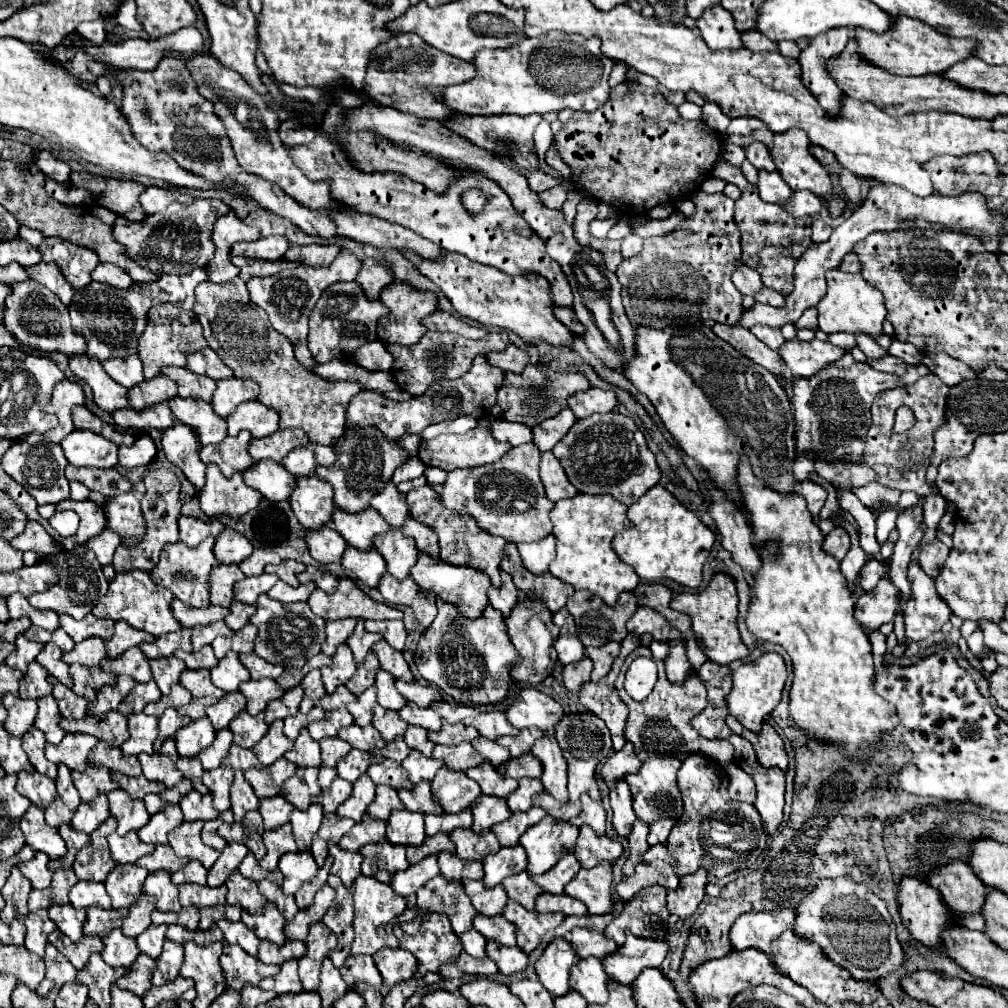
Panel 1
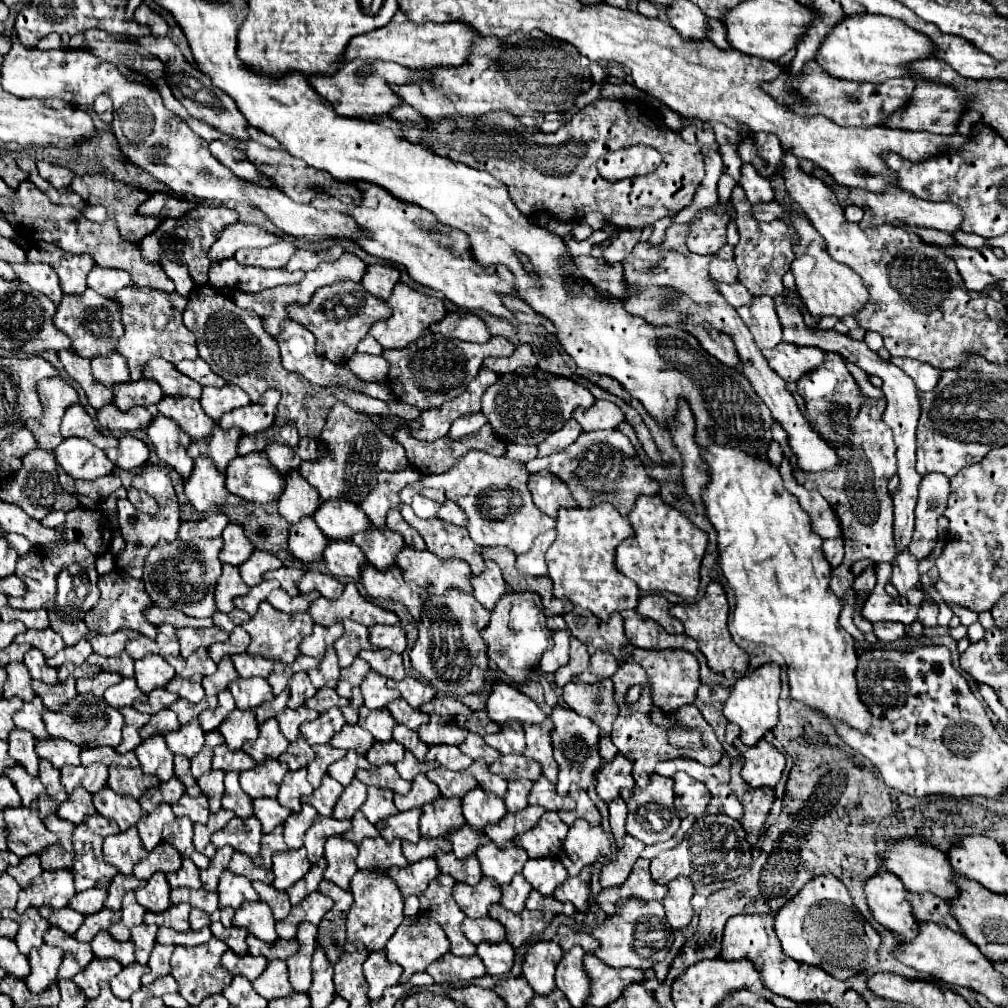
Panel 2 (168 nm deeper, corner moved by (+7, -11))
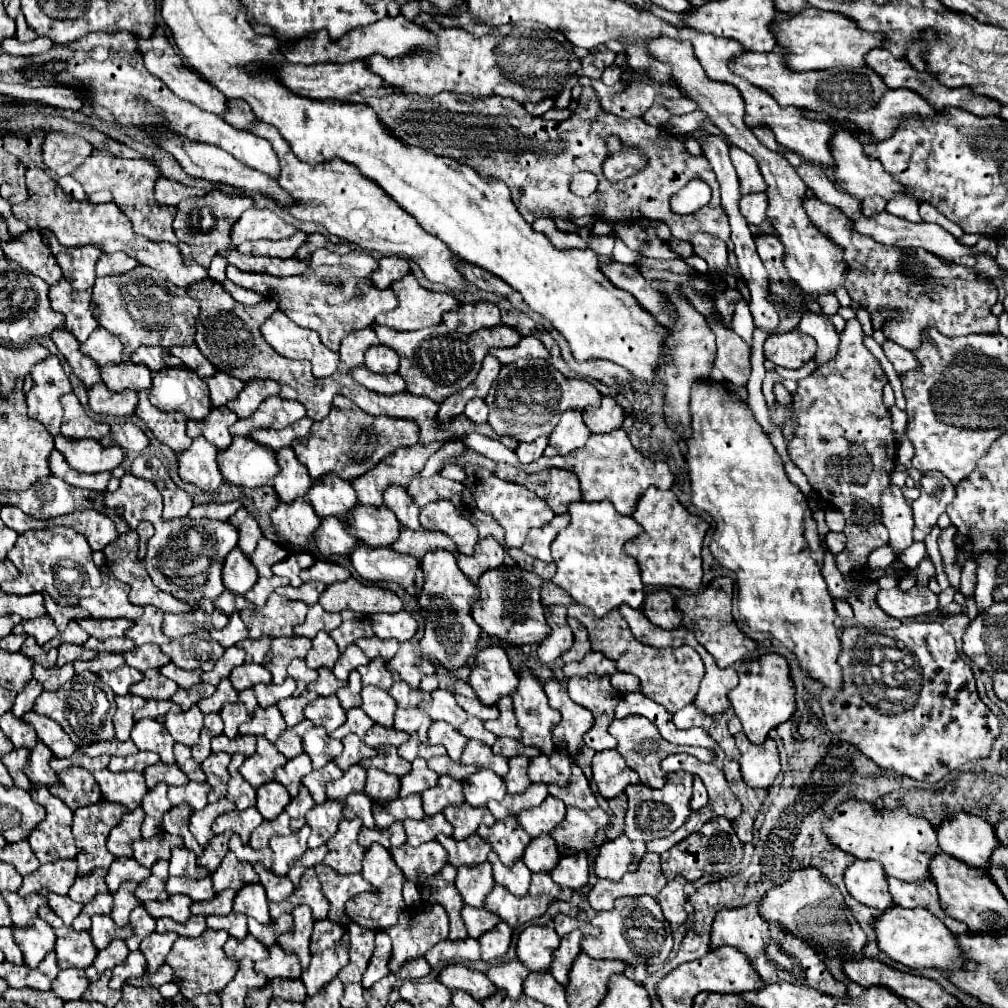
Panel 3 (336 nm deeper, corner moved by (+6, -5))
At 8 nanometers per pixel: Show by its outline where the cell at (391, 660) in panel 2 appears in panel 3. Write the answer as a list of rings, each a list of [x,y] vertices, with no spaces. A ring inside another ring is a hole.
[[[379,637],[359,639],[359,641],[355,641],[355,645],[359,645],[361,651],[363,651],[369,659],[375,659],[375,657],[391,659],[400,648],[400,643],[396,639],[379,639]]]

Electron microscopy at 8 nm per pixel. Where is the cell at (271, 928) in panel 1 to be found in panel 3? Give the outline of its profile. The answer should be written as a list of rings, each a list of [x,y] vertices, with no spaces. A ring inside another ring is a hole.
[[[259,883],[257,885],[245,885],[243,889],[239,889],[235,903],[233,903],[233,911],[243,913],[247,917],[253,917],[263,925],[267,925],[271,921],[269,901],[267,901],[267,895],[263,893],[263,887]]]

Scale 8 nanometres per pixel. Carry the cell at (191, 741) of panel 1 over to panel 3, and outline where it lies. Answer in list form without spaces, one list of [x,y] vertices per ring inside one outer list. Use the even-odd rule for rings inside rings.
[[[197,705],[183,713],[167,713],[165,727],[177,743],[191,747],[195,741],[199,741],[199,733],[203,729],[203,713]]]

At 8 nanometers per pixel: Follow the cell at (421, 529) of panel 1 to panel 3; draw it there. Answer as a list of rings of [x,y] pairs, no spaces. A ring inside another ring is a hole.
[[[391,485],[385,493],[383,493],[385,505],[397,515],[399,523],[409,527],[409,529],[417,529],[419,527],[419,507],[411,501],[411,497],[407,497],[407,489],[399,487],[399,485]]]

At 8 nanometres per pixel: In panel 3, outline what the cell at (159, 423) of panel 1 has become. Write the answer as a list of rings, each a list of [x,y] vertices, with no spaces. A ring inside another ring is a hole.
[[[103,381],[93,385],[89,391],[89,407],[99,415],[119,417],[119,415],[133,415],[137,405],[137,393],[125,389],[123,393],[111,393]]]

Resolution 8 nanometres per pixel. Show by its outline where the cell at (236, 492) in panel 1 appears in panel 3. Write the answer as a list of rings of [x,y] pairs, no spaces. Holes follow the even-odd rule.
[[[195,437],[191,447],[177,455],[179,475],[203,491],[217,491],[223,485],[221,471],[217,467],[217,449],[205,437]]]

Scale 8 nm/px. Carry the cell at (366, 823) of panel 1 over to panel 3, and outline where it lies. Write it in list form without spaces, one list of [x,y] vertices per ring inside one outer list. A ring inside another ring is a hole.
[[[351,793],[351,797],[347,797],[347,801],[343,803],[343,815],[347,819],[359,817],[363,821],[365,827],[375,827],[373,815],[371,815],[371,799],[365,793]]]

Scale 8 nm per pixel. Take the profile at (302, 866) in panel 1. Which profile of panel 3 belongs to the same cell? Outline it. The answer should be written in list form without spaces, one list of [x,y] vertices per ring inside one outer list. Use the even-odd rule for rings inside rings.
[[[305,825],[303,829],[287,835],[287,837],[271,837],[269,847],[273,851],[273,871],[277,875],[287,875],[289,863],[299,859],[307,851],[307,839],[311,835],[311,827]]]

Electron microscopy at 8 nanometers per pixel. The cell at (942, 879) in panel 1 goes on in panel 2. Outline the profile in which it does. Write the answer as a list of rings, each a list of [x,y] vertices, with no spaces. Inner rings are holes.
[[[902,839],[902,841],[892,843],[886,853],[884,867],[890,873],[898,875],[910,893],[918,893],[918,895],[930,893],[930,895],[936,895],[946,901],[954,901],[958,897],[958,885],[954,883],[956,875],[954,875],[954,869],[950,867],[948,857],[944,853],[940,853],[936,847],[924,845],[918,839]]]

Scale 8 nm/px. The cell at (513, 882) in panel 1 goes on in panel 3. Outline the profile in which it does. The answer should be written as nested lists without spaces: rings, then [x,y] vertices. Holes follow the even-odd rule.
[[[491,851],[489,853],[489,859],[487,859],[491,865],[493,865],[493,879],[507,887],[513,895],[527,895],[527,889],[529,889],[529,881],[531,881],[531,871],[527,869],[527,865],[523,865],[523,859],[519,859],[513,867],[505,867],[499,857]]]

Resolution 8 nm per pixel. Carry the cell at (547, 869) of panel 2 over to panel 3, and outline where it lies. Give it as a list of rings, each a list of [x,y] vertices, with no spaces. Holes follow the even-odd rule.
[[[543,833],[543,837],[533,837],[523,853],[523,861],[533,873],[539,873],[539,871],[549,873],[559,861],[555,841],[551,841],[547,833]]]

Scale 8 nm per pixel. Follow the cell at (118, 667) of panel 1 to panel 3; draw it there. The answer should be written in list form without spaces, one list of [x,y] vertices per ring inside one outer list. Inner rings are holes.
[[[125,636],[111,637],[108,638],[107,641],[99,641],[99,639],[95,639],[95,637],[89,637],[83,647],[95,649],[95,651],[99,651],[99,653],[101,653],[101,651],[107,651],[107,653],[124,653],[132,650],[135,644],[131,639]]]

